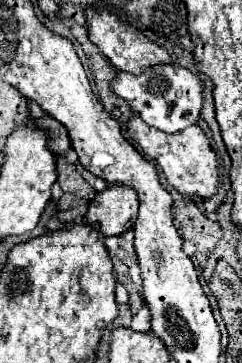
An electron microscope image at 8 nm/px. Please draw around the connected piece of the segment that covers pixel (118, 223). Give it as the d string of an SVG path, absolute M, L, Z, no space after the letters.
M108 184L106 190L96 192L94 200L90 200L86 222L100 224L100 230L106 236L118 236L134 226L136 212L138 212L136 190L122 184Z

